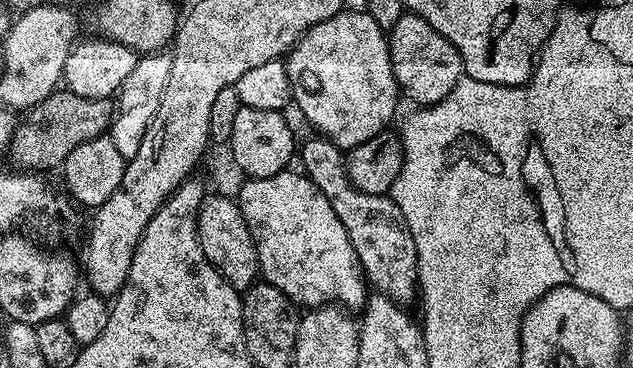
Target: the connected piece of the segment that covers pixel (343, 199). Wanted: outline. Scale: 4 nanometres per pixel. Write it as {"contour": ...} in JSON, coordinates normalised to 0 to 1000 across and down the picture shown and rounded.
{"contour":[[[493,372],[499,375],[490,378],[482,397],[479,389],[471,408],[471,429],[480,438],[479,470],[506,514],[509,533],[521,543],[528,587],[540,598],[540,620],[547,620],[547,641],[553,641],[559,685],[566,685],[583,780],[635,834],[649,834],[649,821],[660,810],[660,685],[629,554],[618,535],[572,522],[553,489],[545,410],[515,372]]]}

